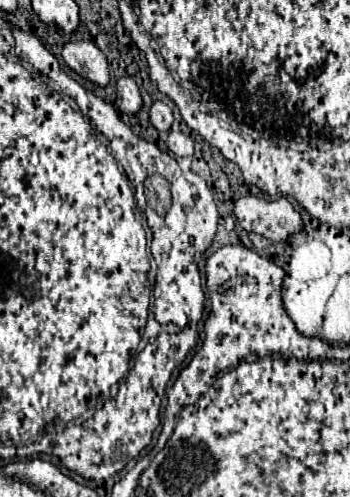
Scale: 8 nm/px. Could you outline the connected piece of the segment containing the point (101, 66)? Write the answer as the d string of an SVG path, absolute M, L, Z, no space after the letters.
M75 41L63 47L63 61L83 79L105 87L109 83L109 65L105 55L93 45L93 41Z

